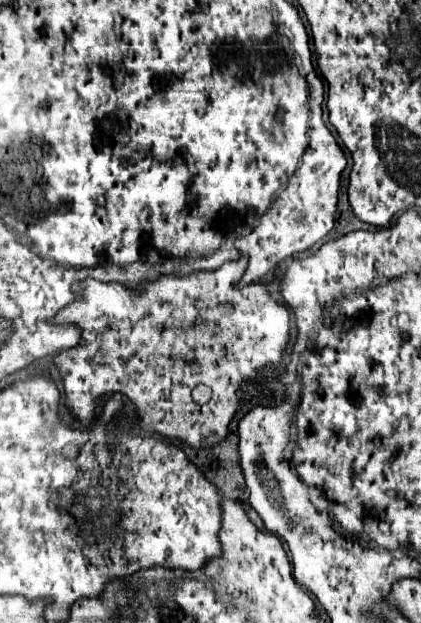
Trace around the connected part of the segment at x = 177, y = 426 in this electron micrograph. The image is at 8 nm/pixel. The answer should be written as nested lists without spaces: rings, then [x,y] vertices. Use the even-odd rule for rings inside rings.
[[[246,257],[224,263],[212,273],[160,277],[156,285],[152,283],[140,293],[126,289],[120,283],[80,283],[82,297],[76,303],[64,307],[54,317],[56,323],[76,323],[82,327],[80,343],[54,357],[54,363],[58,365],[64,379],[66,405],[72,409],[72,413],[86,425],[94,417],[96,401],[102,395],[122,393],[136,405],[142,429],[158,431],[166,437],[180,437],[194,449],[220,443],[226,437],[228,423],[240,407],[236,393],[240,389],[242,393],[252,393],[250,379],[256,377],[262,367],[280,363],[282,351],[288,344],[288,309],[266,295],[262,285],[248,285],[244,289],[232,287],[236,281],[240,281],[244,269]],[[198,383],[204,383],[212,389],[212,399],[204,405],[196,405],[190,395]]]

